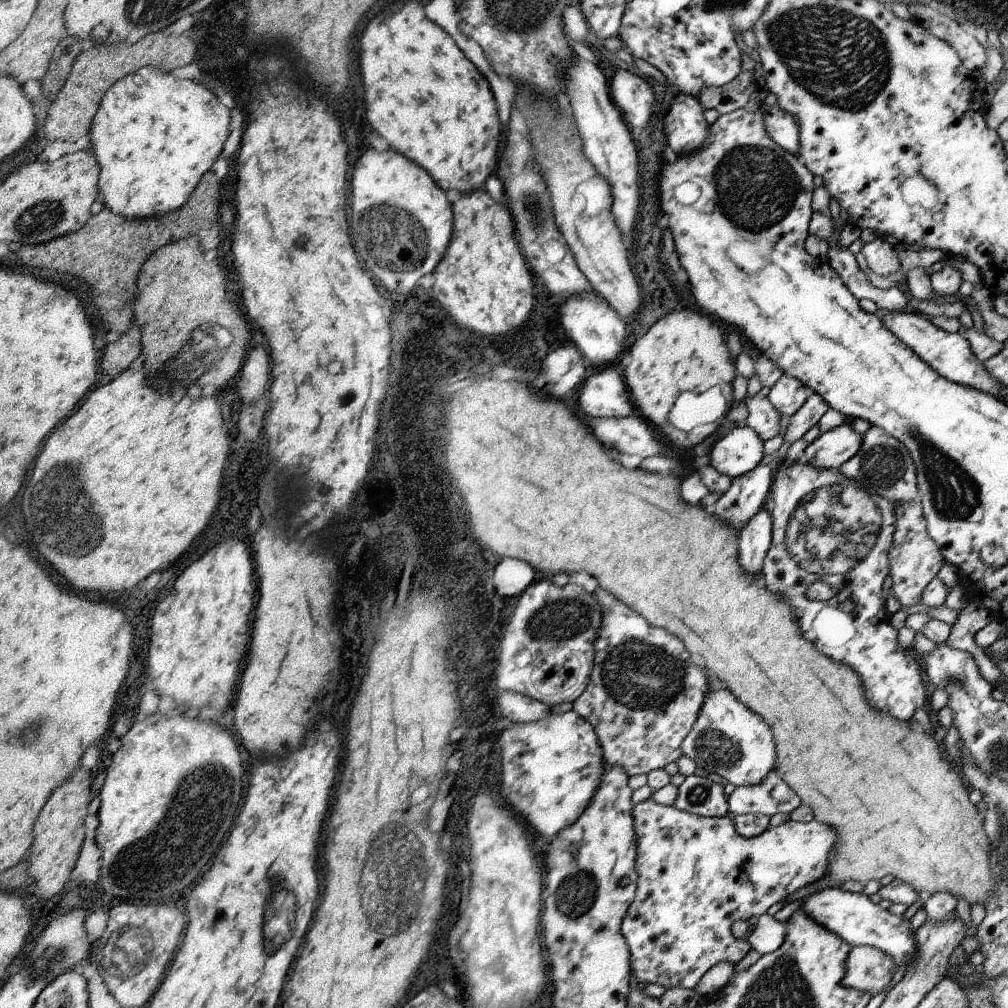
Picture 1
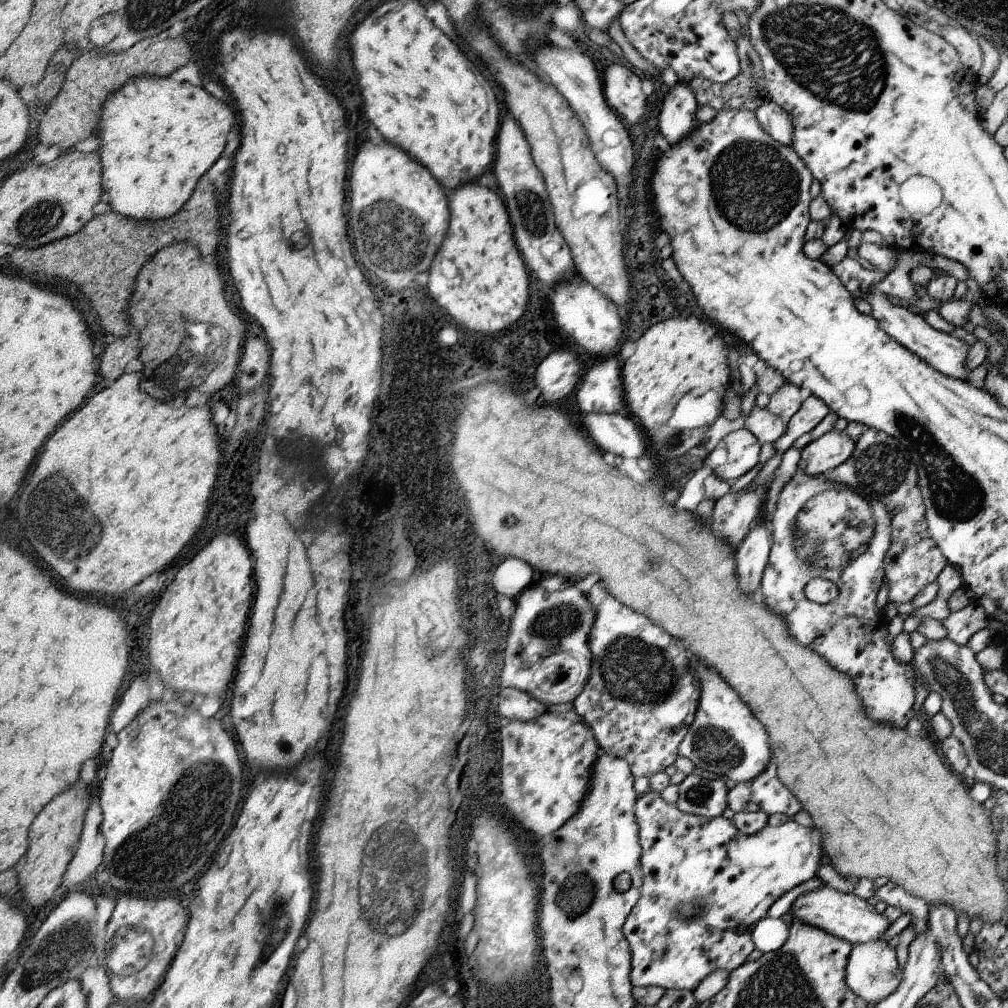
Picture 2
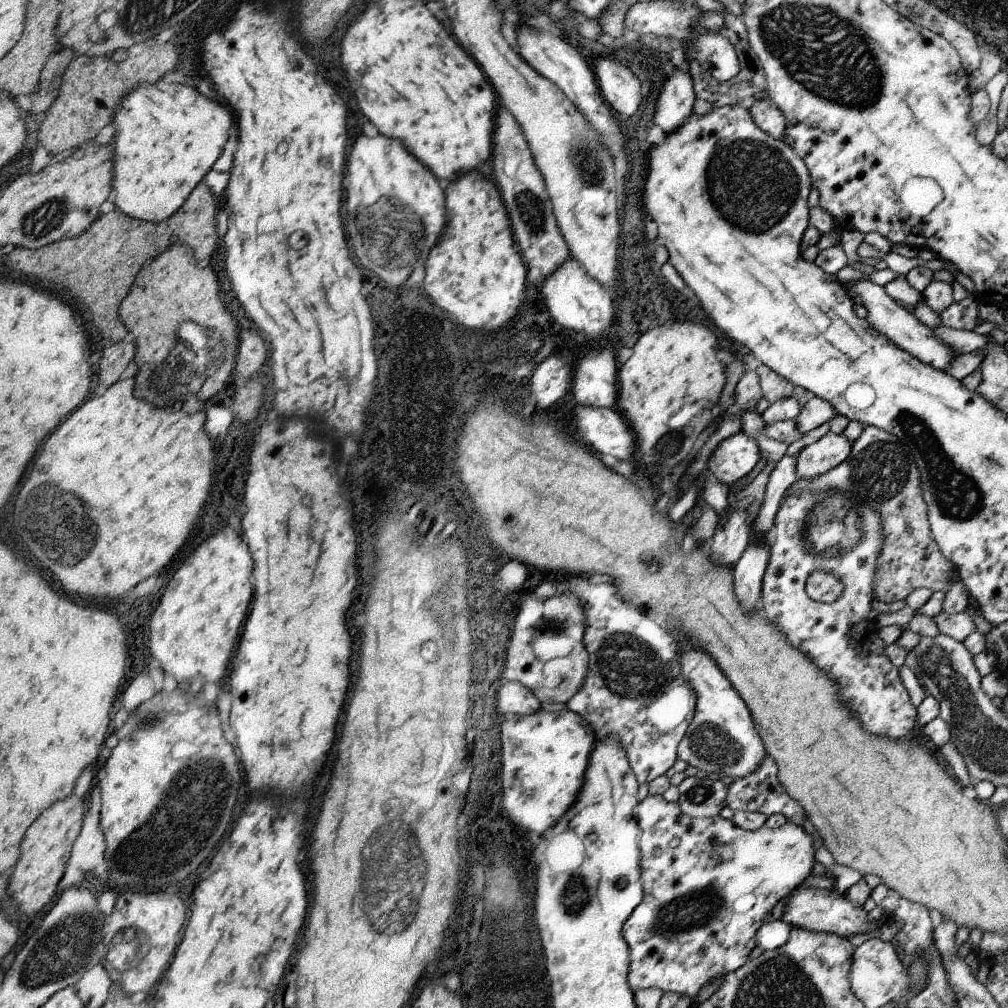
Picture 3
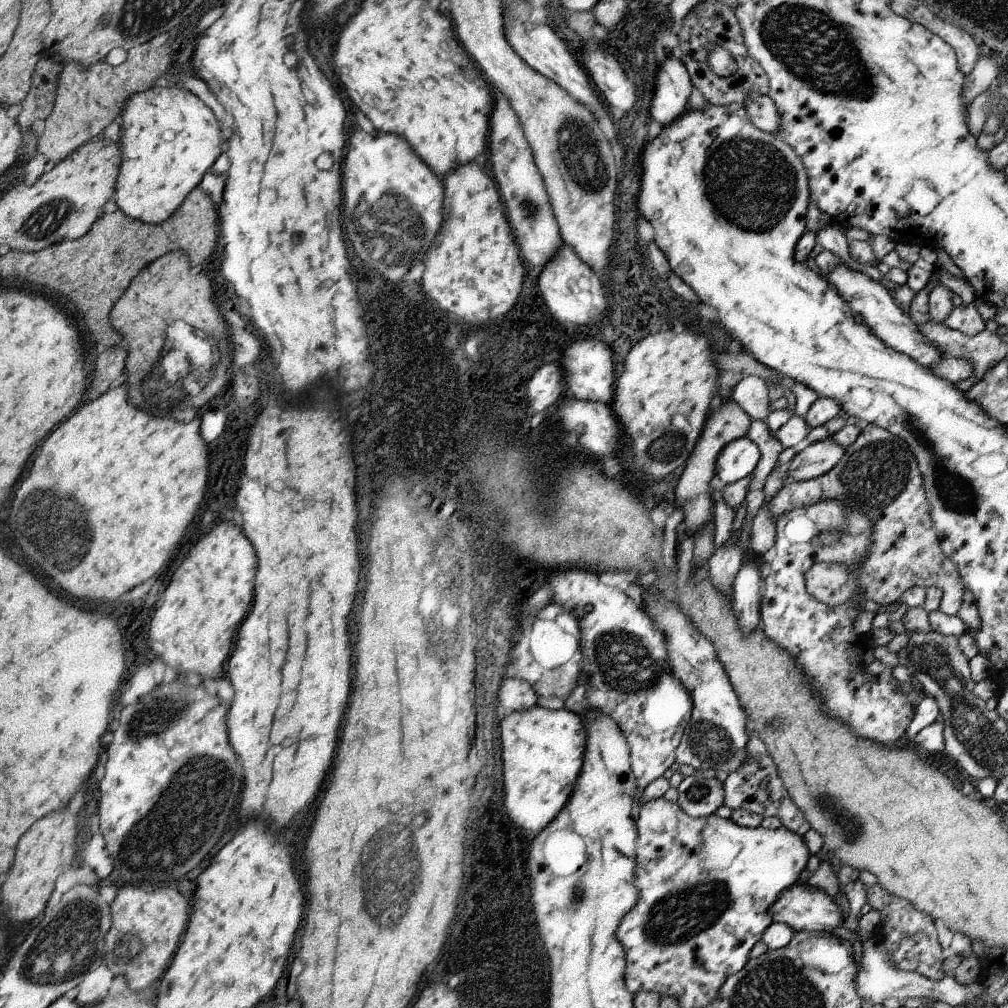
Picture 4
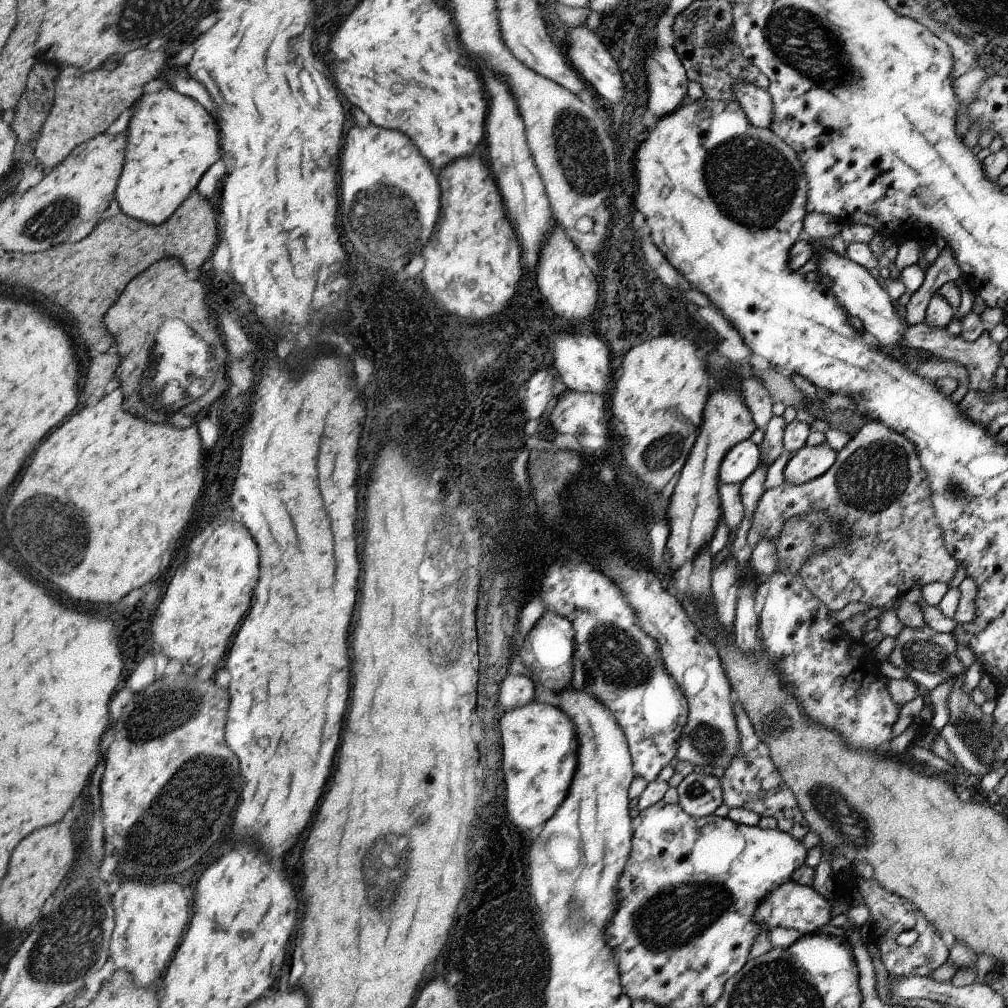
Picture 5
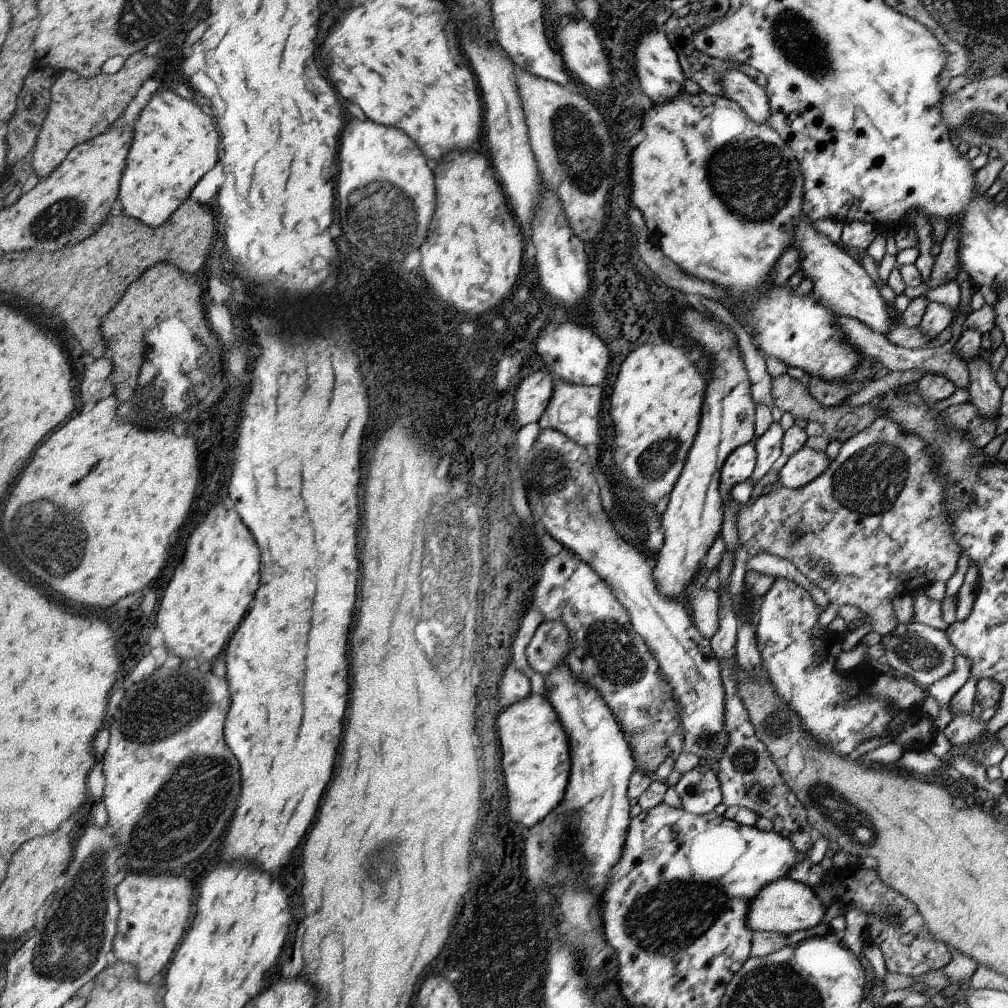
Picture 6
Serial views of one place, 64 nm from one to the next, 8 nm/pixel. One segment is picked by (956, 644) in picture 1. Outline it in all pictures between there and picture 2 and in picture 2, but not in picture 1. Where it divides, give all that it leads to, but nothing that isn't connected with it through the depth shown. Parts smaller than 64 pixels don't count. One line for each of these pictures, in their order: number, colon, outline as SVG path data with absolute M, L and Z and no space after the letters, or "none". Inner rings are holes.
2: M975 600L969 602L963 610L949 612L947 618L941 620L943 628L947 630L947 638L959 646L967 646L969 638L975 632L983 630L987 626L987 622L989 622L987 612Z

